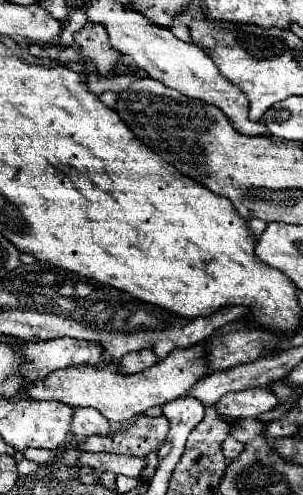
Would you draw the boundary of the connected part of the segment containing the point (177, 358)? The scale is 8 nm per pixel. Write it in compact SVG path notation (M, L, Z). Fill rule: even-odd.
M190 347L172 351L164 359L160 359L156 365L136 373L136 375L120 375L118 365L110 363L104 369L96 367L72 367L66 371L56 371L56 375L50 375L42 381L30 381L28 395L32 399L64 399L64 403L72 407L92 407L100 411L108 421L120 423L128 421L132 417L138 417L146 413L154 405L170 403L172 399L178 399L186 395L186 391L200 381L200 373L204 373L204 347Z

